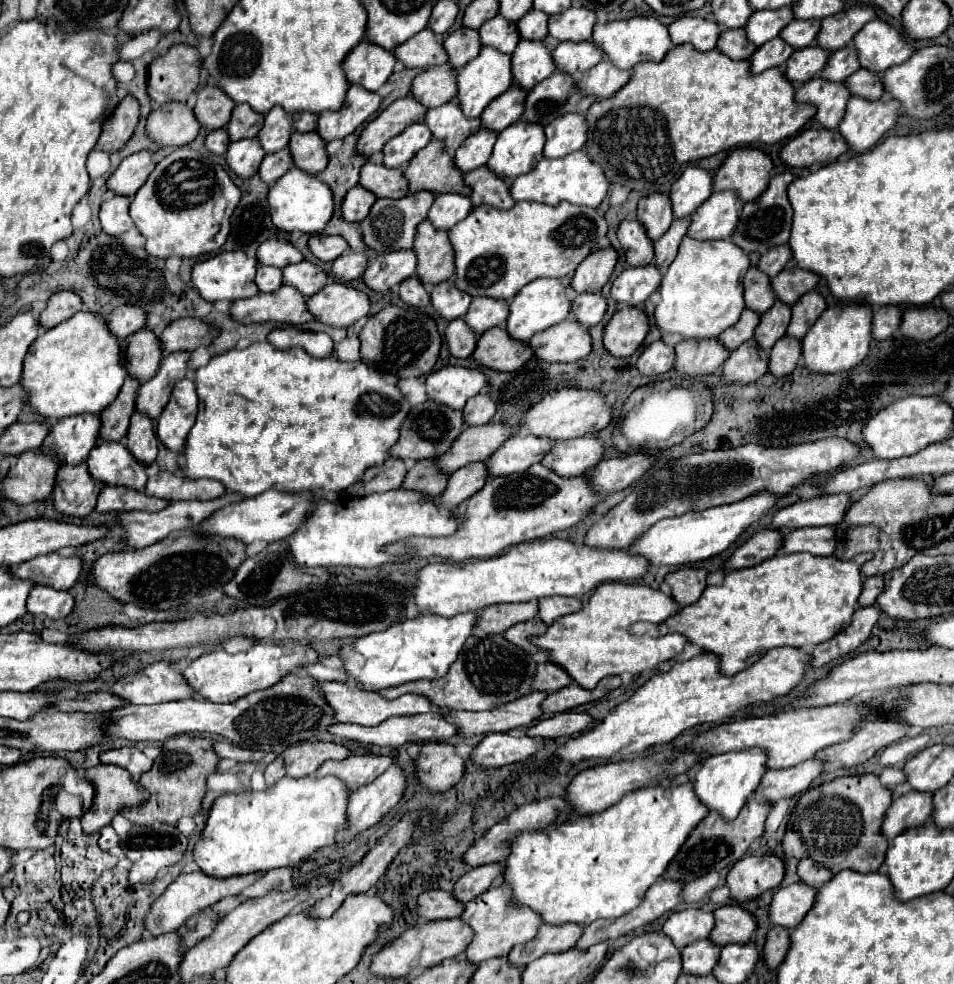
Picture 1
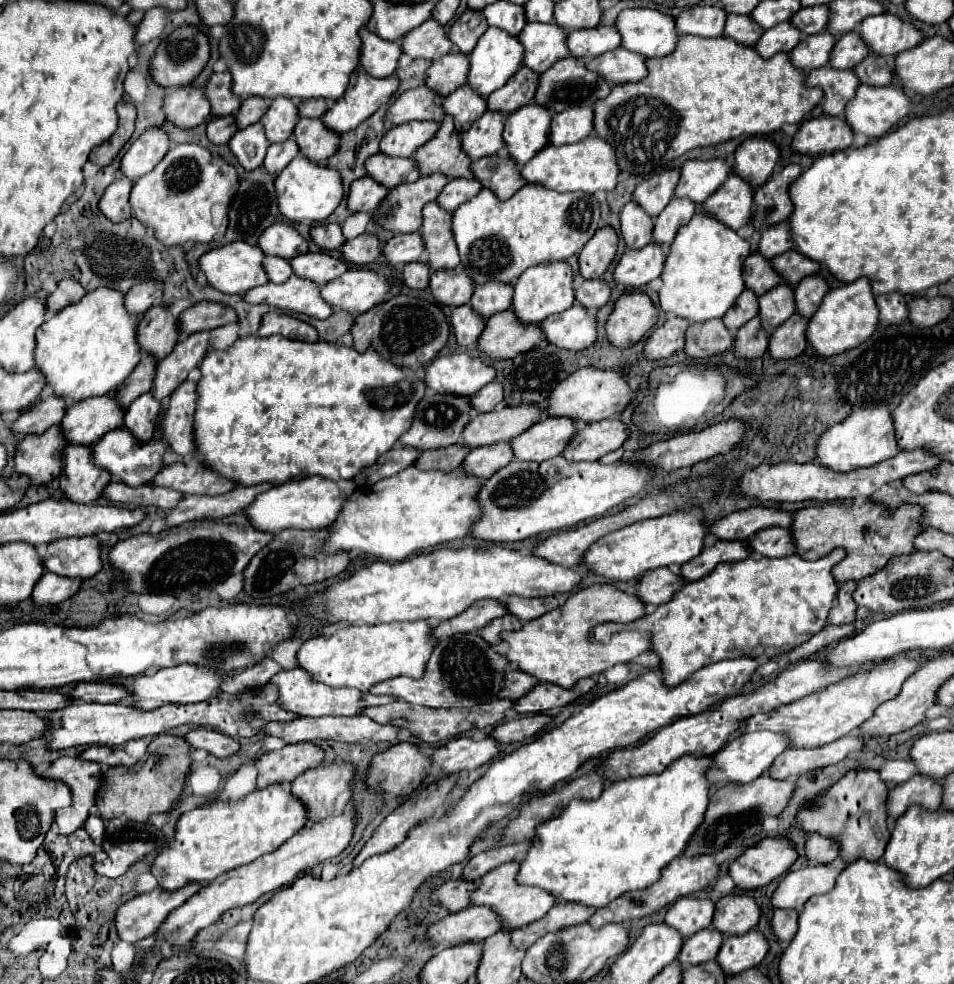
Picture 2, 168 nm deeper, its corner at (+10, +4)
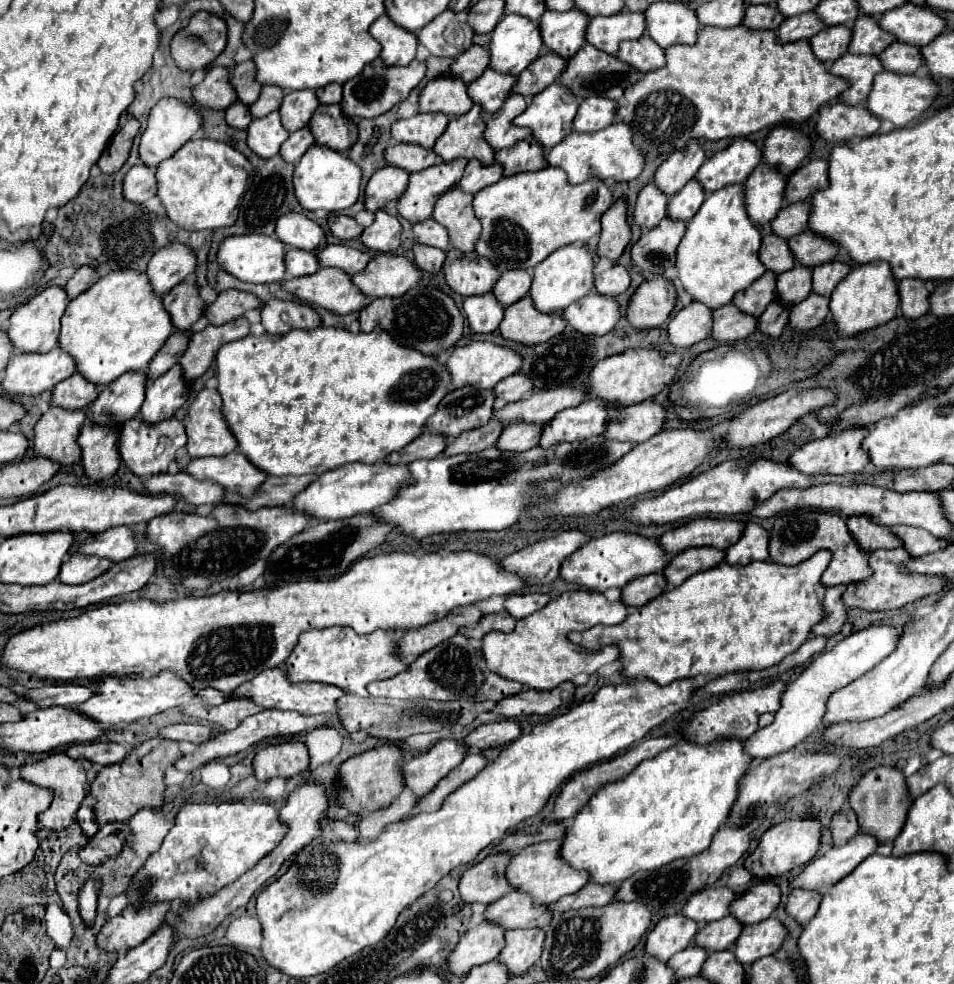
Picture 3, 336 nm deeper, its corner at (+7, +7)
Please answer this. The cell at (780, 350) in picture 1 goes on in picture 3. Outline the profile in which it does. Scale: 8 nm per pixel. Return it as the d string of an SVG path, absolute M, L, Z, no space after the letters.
M811 293L805 301L791 307L789 325L797 331L811 331L819 327L827 315L829 315L829 299Z

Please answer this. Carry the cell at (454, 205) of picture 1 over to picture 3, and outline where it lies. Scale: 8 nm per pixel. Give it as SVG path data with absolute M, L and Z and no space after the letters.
M469 161L459 187L467 193L477 193L483 187L497 183L501 177L503 177L503 165L499 163L481 165L481 161Z

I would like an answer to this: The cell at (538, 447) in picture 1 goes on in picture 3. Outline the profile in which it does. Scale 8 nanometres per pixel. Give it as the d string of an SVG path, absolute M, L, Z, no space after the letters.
M583 401L577 407L557 413L555 419L545 425L539 445L551 447L563 441L583 441L593 435L603 435L605 425L613 421L613 413L617 413L617 409L601 405L601 401Z

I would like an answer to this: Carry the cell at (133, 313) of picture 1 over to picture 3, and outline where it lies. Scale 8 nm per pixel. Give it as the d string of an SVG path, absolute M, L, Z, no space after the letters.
M173 243L153 253L147 265L147 275L155 293L161 295L169 293L177 283L193 275L195 267L197 267L197 257L193 249L189 249L189 245Z

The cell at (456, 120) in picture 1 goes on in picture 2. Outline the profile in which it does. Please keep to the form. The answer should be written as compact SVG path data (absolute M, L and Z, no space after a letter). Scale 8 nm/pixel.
M468 86L458 88L456 92L442 98L442 108L446 116L454 118L456 132L464 132L470 128L472 122L476 122L486 112L486 100L482 100L474 90Z

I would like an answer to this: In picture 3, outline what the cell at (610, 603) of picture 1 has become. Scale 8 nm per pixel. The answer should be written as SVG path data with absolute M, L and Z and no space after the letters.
M567 591L549 601L541 611L519 619L511 633L491 631L483 637L483 657L489 671L517 681L535 691L555 689L579 673L595 673L601 665L613 663L619 657L617 647L603 647L601 651L583 651L575 647L567 635L571 631L585 631L593 625L617 625L627 617L621 601L607 601L605 595L593 591Z

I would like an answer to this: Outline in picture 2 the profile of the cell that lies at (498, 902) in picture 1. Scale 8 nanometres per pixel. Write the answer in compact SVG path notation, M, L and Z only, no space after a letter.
M508 862L502 864L498 868L494 868L492 872L488 872L486 876L480 878L480 882L476 884L476 890L470 894L470 904L476 906L488 906L492 908L498 918L502 920L504 930L514 930L514 928L522 928L538 918L542 918L556 902L554 896L550 896L548 892L544 892L542 888L528 888L528 886L518 886L516 884L516 872L518 872L518 862Z

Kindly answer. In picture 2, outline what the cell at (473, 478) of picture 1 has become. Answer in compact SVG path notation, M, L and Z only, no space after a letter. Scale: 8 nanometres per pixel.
M498 442L492 446L480 446L480 448L472 448L464 462L462 462L462 470L468 476L476 476L476 478L490 478L496 470L504 468L510 460L514 458L512 448L508 442Z

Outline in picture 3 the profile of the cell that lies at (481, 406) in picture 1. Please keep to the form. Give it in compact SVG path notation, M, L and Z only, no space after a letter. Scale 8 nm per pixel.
M515 373L515 375L509 375L507 379L503 379L493 391L495 391L495 395L497 395L499 399L519 401L519 399L523 399L527 393L533 391L533 379L531 379L531 377L525 377L523 373Z

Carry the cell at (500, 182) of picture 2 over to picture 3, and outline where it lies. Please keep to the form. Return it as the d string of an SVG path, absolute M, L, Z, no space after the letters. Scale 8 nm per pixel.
M533 139L517 141L517 145L497 151L495 159L503 163L505 175L515 175L523 171L539 171L547 167L545 149L541 149L541 145L537 145Z

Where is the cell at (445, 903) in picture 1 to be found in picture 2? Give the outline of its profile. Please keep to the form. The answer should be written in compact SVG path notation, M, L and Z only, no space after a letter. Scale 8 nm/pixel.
M448 880L442 886L434 888L430 898L432 898L432 904L440 904L448 912L458 912L458 910L462 910L462 908L466 908L470 904L468 896L472 894L474 888L476 888L474 882Z

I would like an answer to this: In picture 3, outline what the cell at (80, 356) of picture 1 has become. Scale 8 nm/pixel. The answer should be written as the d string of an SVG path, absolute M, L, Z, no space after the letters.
M119 269L107 273L97 283L93 283L85 293L69 301L61 319L59 347L65 349L75 359L77 373L81 373L85 379L89 379L95 385L109 385L127 371L149 369L149 361L165 345L171 331L173 331L173 323L171 323L171 315L163 307L163 295L157 295L153 291L147 275L133 269Z

